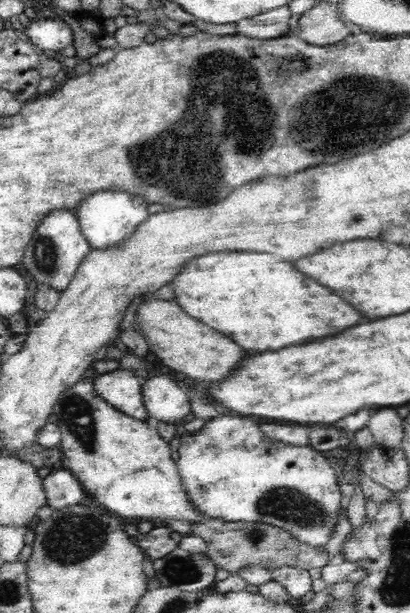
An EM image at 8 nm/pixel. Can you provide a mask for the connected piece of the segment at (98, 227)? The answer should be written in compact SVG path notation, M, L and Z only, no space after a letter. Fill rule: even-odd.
M103 189L85 195L76 206L77 218L83 237L88 241L90 248L113 246L117 242L127 240L134 230L149 215L148 203L143 197L127 191Z

